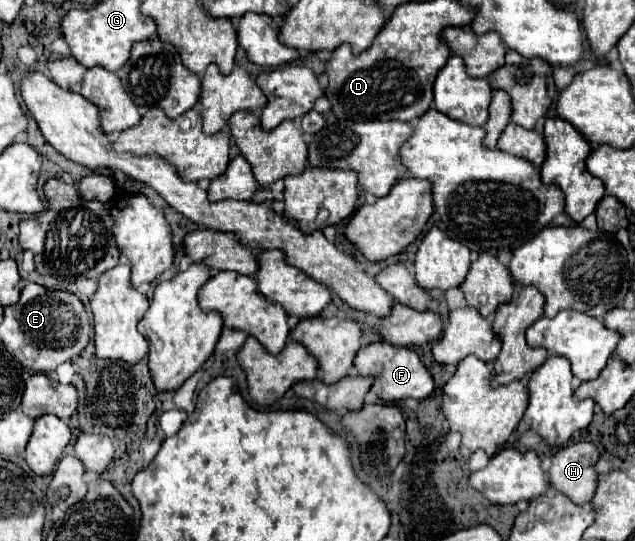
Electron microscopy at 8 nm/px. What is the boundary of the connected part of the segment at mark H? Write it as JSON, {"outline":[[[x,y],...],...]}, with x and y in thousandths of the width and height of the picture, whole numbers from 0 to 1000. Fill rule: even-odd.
{"outline":[[[907,817],[882,828],[863,869],[866,898],[888,909],[907,932],[929,928],[942,898],[935,869],[942,847],[945,835],[932,817]]]}

